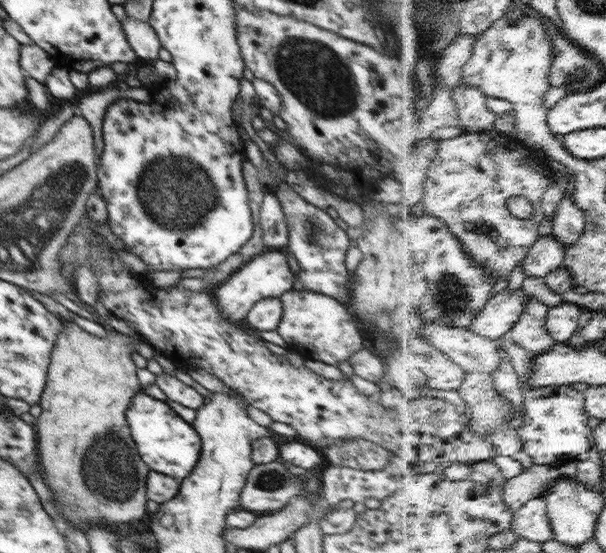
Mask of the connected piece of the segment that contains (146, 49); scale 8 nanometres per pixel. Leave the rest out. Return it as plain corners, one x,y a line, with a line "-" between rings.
125,18
120,22
126,42
131,44
135,55
148,63
158,60
161,43
152,24
135,18

